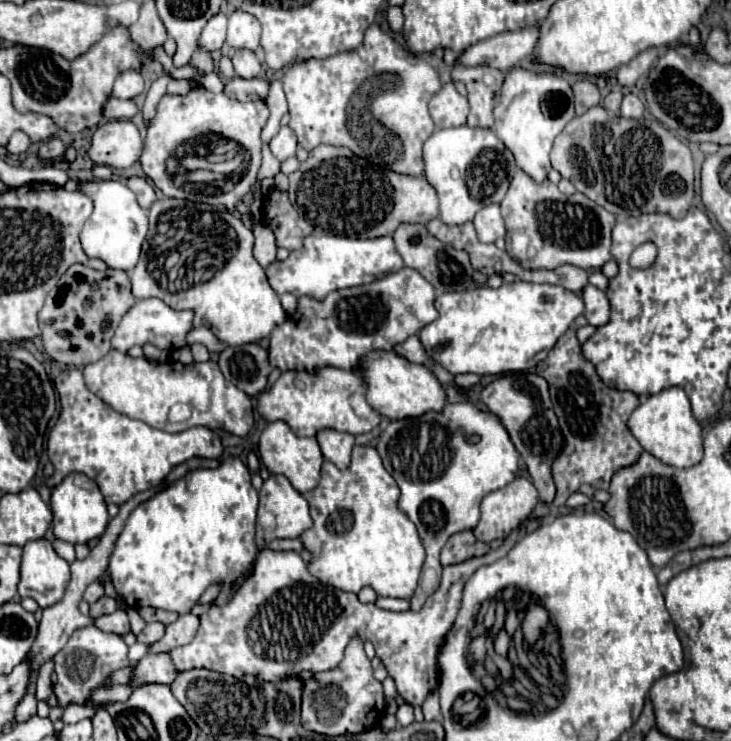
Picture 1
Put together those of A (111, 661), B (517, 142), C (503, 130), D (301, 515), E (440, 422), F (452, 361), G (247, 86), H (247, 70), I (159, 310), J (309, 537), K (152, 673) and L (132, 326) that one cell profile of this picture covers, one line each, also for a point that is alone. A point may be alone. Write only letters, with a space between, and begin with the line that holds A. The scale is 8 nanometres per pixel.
A
B C
D
E
F
G
H
I L
J
K

